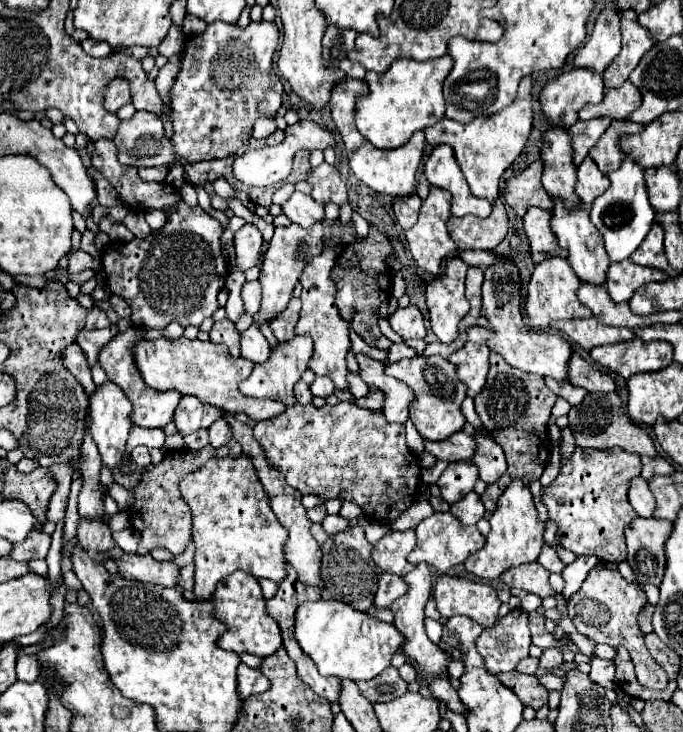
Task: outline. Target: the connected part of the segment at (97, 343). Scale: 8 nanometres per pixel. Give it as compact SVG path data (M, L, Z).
M110 324L110 326L104 329L95 329L95 331L85 331L81 329L79 335L77 335L77 343L81 345L81 349L85 351L87 355L87 361L89 361L89 367L93 367L97 363L97 355L99 351L117 335L117 326Z

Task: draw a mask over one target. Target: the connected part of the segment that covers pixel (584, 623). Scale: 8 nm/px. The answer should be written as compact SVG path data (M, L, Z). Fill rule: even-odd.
M597 563L595 569L589 571L587 579L583 581L581 589L569 599L567 613L575 625L575 629L589 637L591 641L607 643L611 647L627 647L637 679L643 687L651 689L665 689L667 687L667 673L655 663L651 653L645 647L644 634L641 633L637 625L637 615L639 611L647 605L645 591L633 583L627 583L619 573L613 573L603 567L603 563Z

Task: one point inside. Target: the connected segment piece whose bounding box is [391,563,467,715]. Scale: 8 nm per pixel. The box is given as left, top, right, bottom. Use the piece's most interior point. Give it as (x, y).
(429, 659)

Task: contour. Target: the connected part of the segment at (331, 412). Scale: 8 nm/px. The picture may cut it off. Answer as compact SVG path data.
M297 403L293 407L287 407L275 419L255 423L253 435L257 443L263 447L269 465L277 469L293 489L301 493L311 493L325 501L353 501L361 507L363 515L375 519L383 527L391 527L395 519L405 509L409 509L415 499L421 473L415 455L405 445L405 425L387 423L387 419L381 413L371 415L371 411L351 403L339 403L335 407L325 405L321 409L313 407L311 403Z

